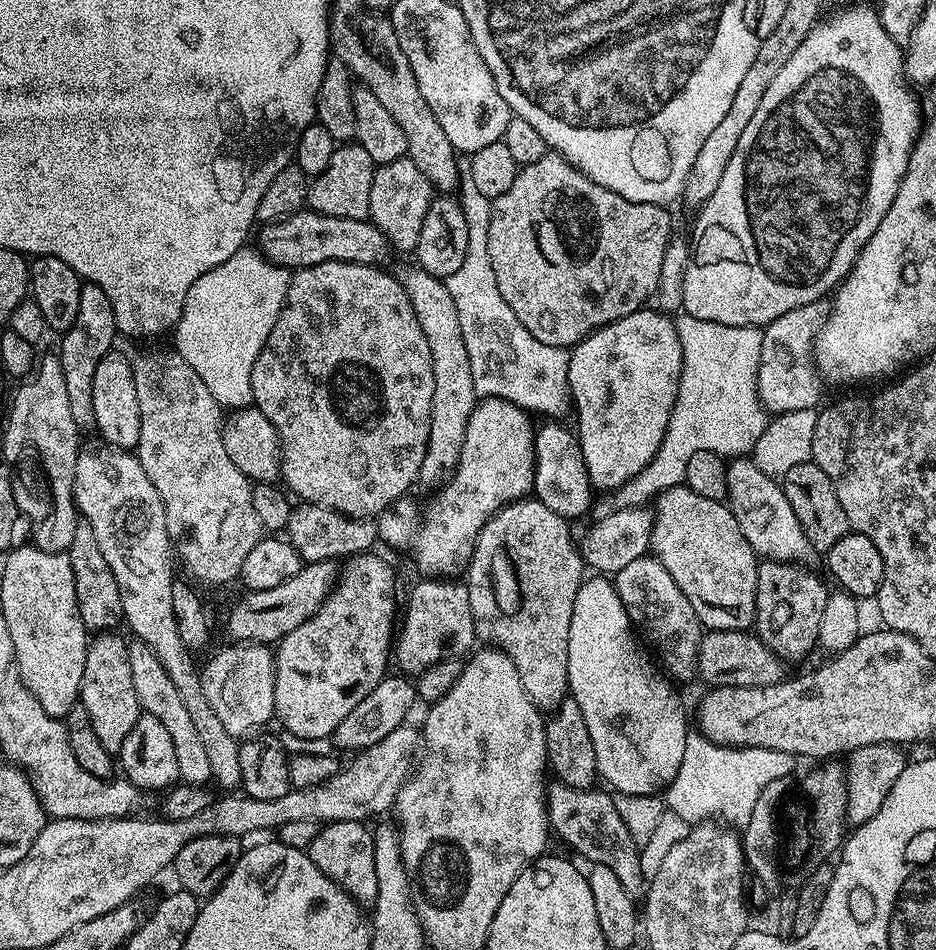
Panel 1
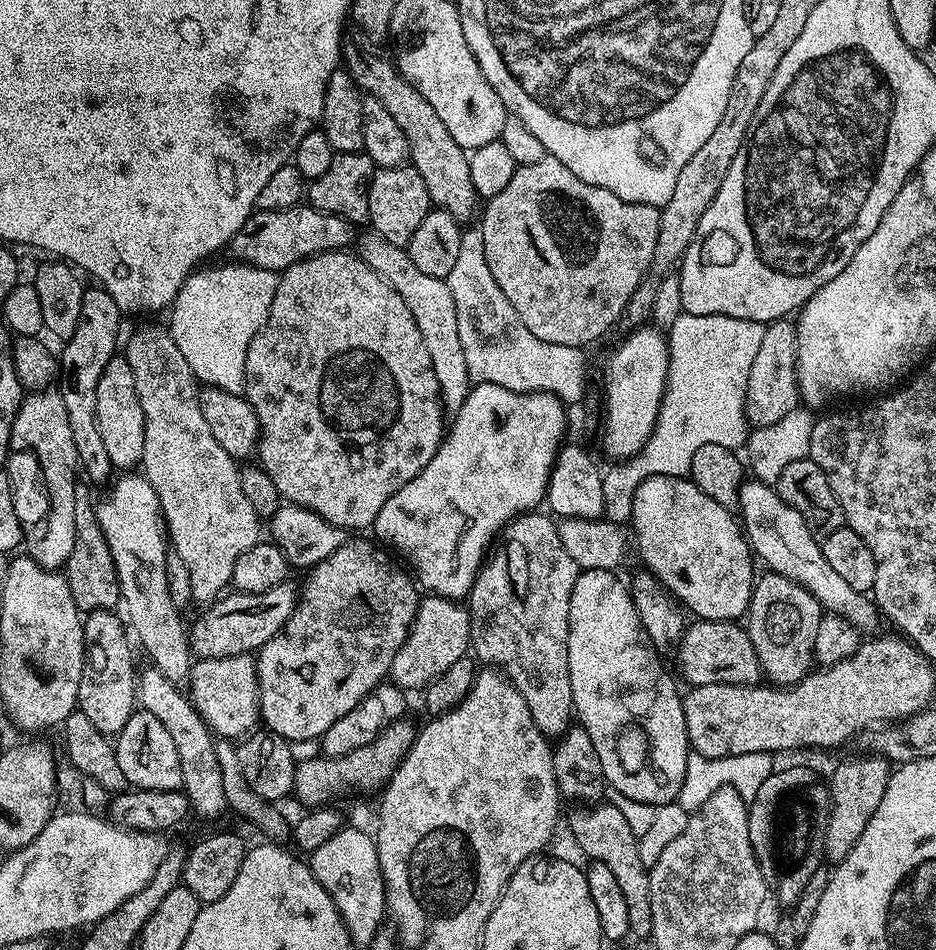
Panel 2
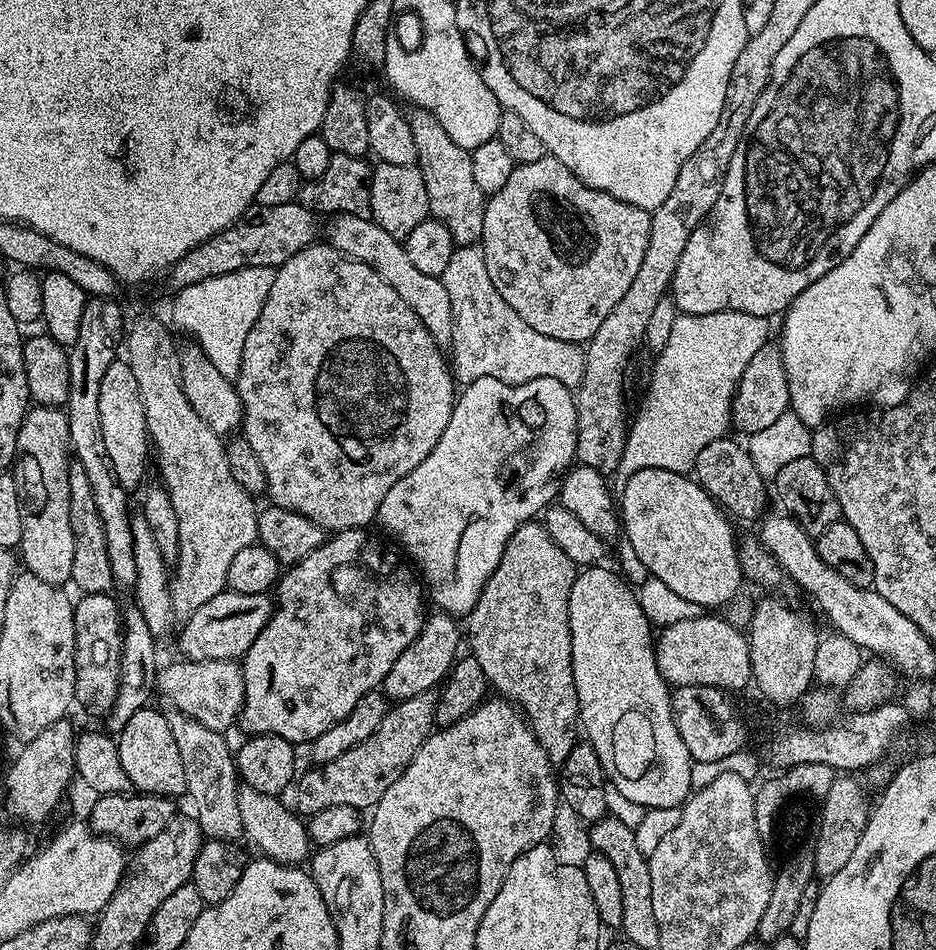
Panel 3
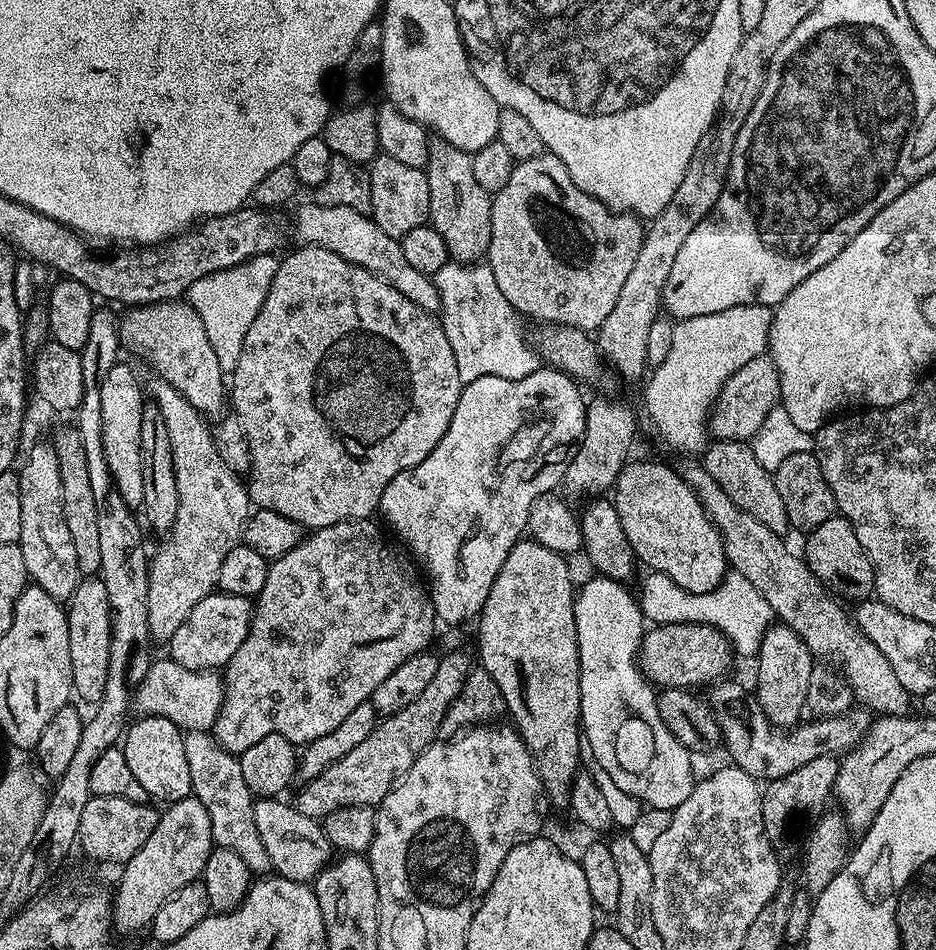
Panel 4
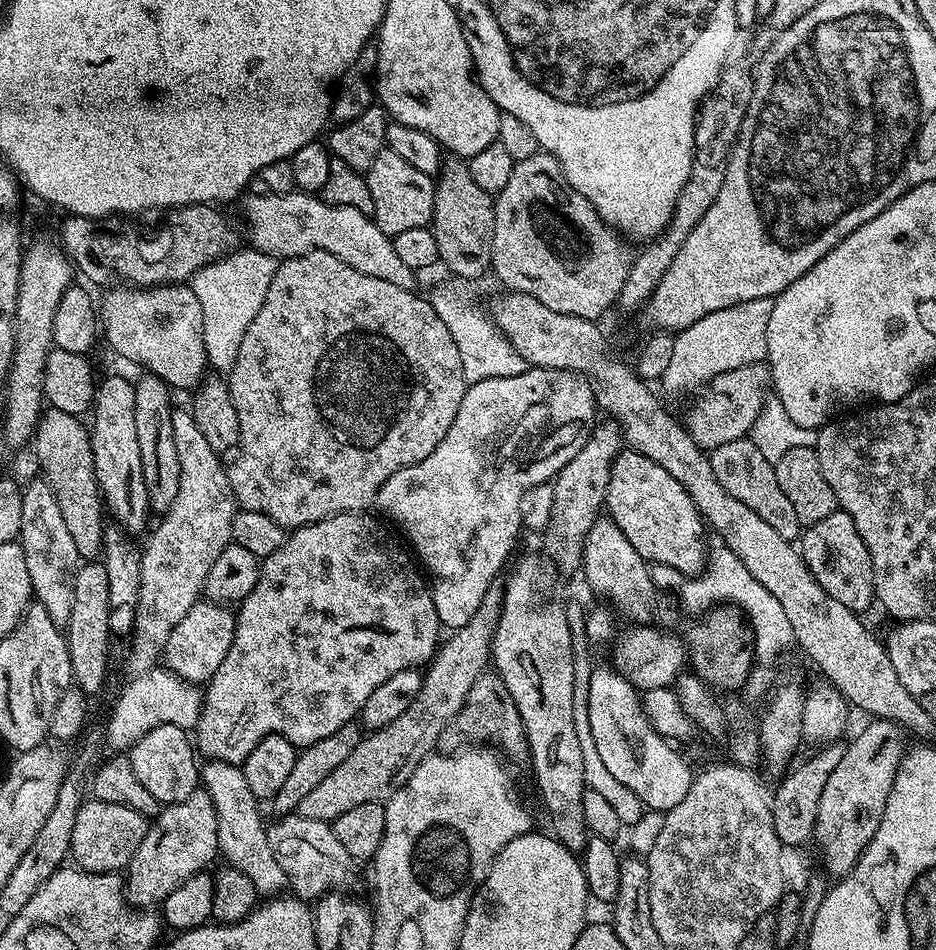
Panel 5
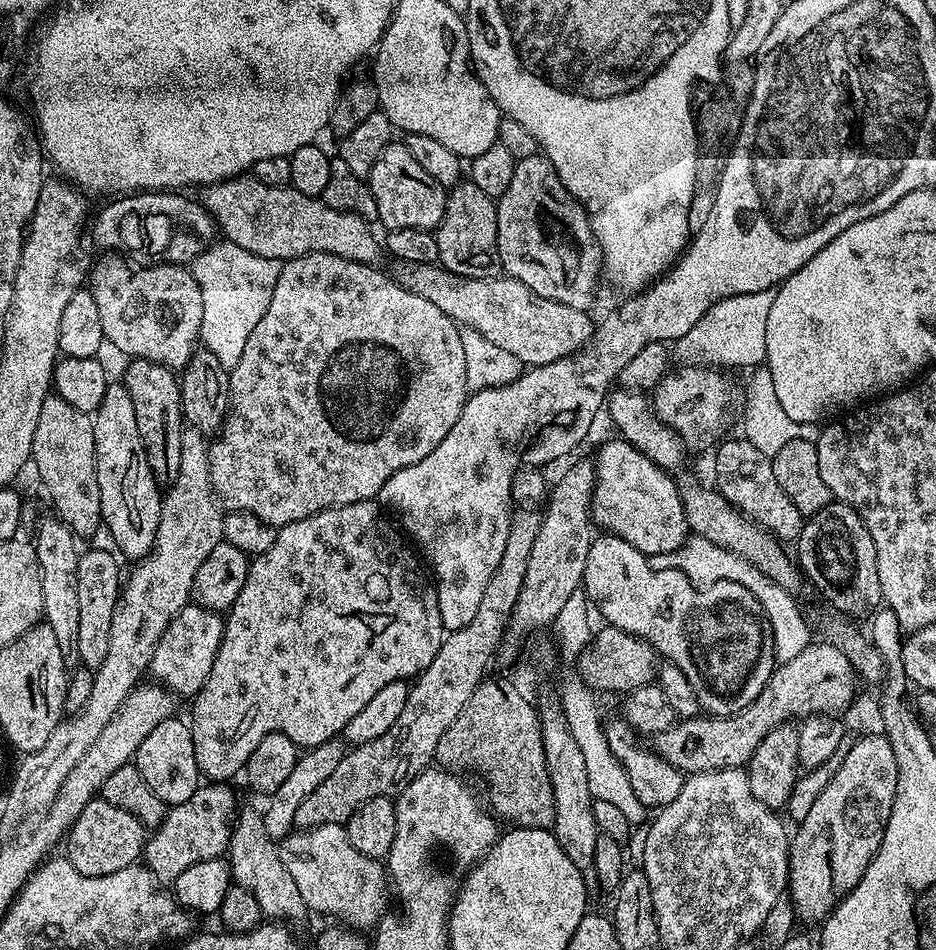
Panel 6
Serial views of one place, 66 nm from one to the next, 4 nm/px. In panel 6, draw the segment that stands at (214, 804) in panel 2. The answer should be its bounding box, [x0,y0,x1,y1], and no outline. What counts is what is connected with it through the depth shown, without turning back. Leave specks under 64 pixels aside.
[226,807,310,922]

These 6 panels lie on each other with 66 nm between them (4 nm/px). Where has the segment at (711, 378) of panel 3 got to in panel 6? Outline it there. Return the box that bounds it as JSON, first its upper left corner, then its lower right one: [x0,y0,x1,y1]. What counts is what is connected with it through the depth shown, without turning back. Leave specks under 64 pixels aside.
[674,288,775,370]

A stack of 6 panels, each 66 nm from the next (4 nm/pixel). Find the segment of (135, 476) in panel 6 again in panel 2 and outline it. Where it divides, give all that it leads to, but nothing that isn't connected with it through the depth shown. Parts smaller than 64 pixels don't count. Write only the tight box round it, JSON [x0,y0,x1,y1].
[98,354,144,470]

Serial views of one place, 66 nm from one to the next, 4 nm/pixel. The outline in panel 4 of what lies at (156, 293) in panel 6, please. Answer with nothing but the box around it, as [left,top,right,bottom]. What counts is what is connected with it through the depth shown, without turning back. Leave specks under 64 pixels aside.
[120,300,226,417]

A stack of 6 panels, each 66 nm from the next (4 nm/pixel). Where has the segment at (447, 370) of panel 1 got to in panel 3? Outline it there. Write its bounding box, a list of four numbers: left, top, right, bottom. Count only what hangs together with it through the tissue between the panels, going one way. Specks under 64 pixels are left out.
[327,214,454,346]

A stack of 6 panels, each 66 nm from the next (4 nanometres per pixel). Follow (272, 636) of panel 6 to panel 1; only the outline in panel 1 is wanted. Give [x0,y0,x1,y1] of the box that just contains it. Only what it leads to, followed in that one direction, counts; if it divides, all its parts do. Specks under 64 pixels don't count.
[275,554,398,741]

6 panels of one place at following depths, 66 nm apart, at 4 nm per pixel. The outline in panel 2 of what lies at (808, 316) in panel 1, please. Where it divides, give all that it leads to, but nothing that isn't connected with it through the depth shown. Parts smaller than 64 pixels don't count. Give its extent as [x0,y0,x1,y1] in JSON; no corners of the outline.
[744,319,801,428]

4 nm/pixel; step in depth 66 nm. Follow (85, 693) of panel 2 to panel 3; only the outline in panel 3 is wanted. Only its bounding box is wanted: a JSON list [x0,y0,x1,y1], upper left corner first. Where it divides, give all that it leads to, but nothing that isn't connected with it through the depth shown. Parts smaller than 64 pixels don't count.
[74,592,122,718]

